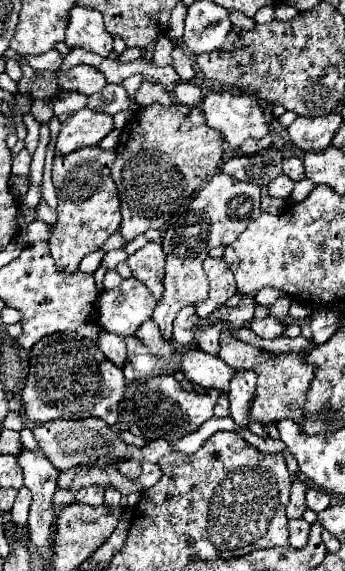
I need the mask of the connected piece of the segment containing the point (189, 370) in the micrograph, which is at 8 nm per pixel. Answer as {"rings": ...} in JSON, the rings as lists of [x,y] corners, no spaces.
{"rings":[[[189,348],[179,354],[181,364],[179,372],[195,386],[201,386],[205,390],[227,390],[229,380],[233,374],[233,368],[229,368],[219,356],[207,354],[201,348]]]}

